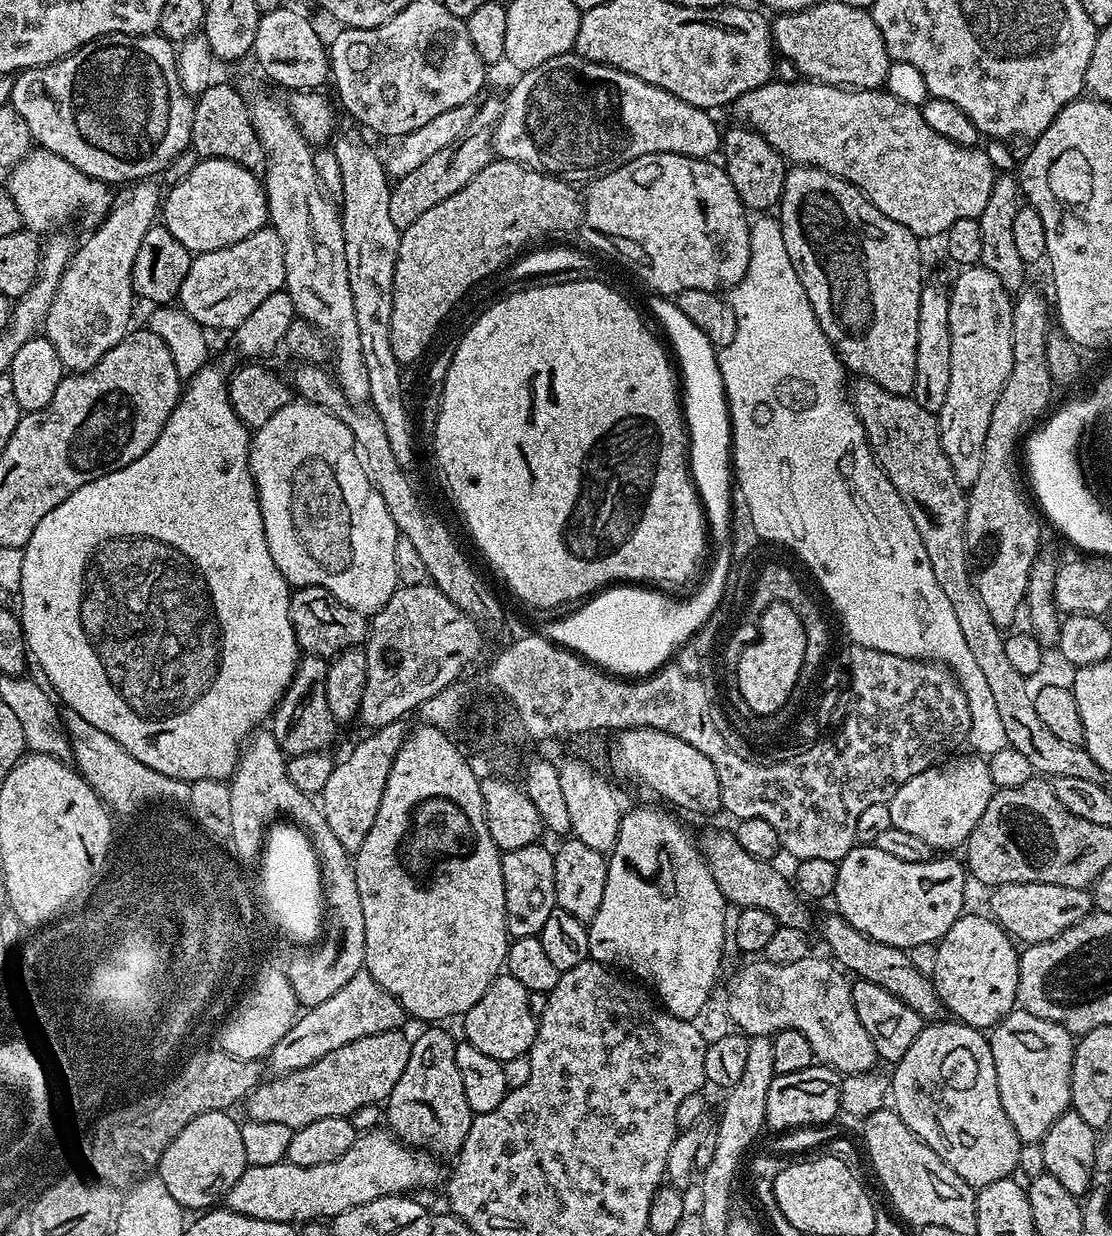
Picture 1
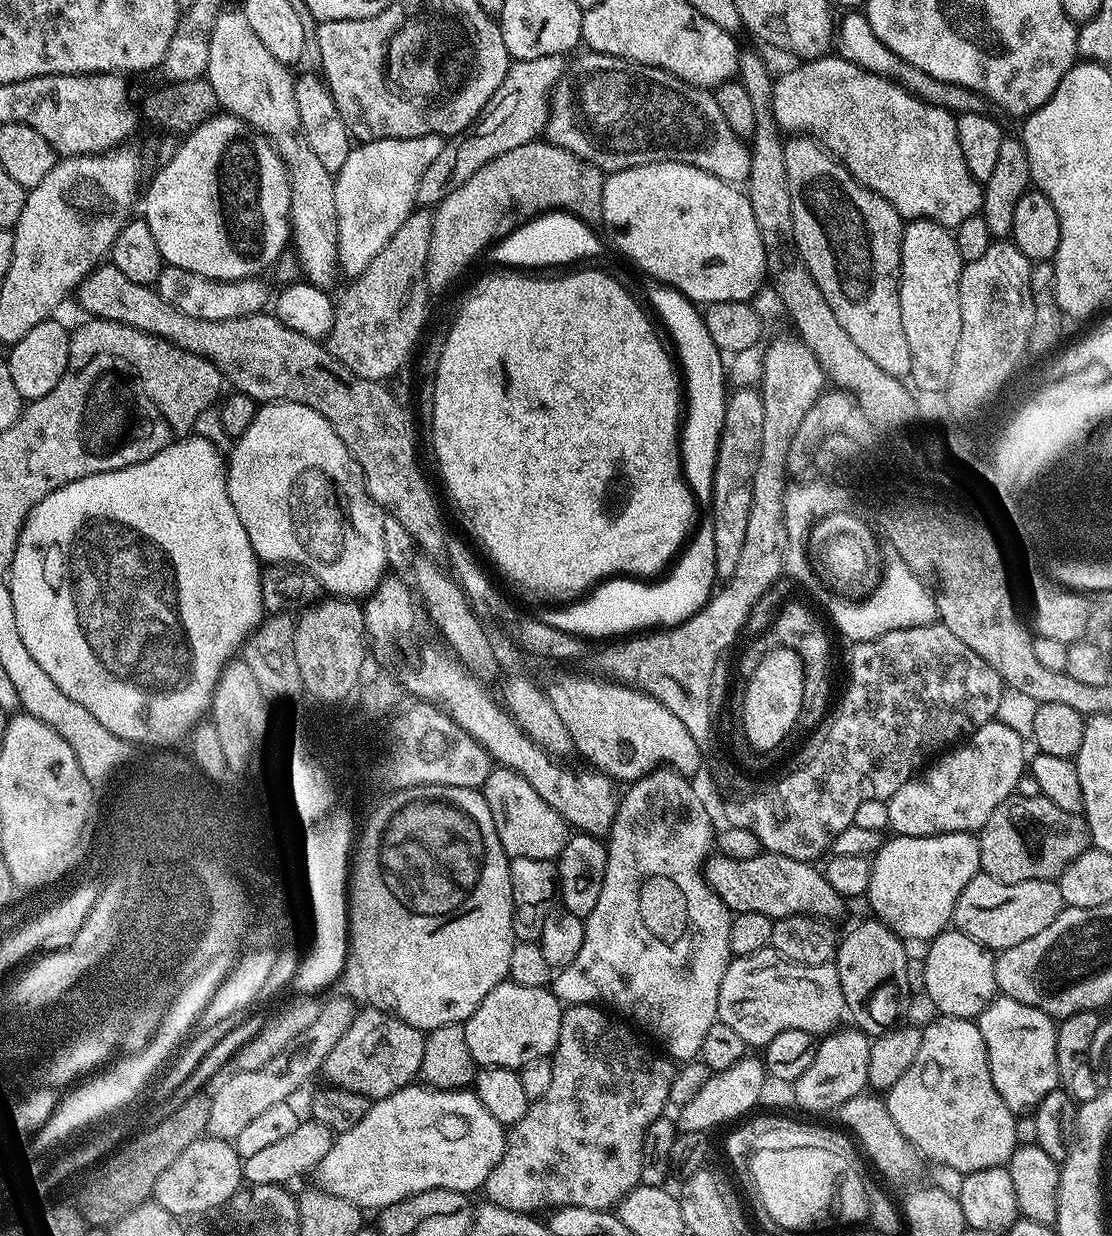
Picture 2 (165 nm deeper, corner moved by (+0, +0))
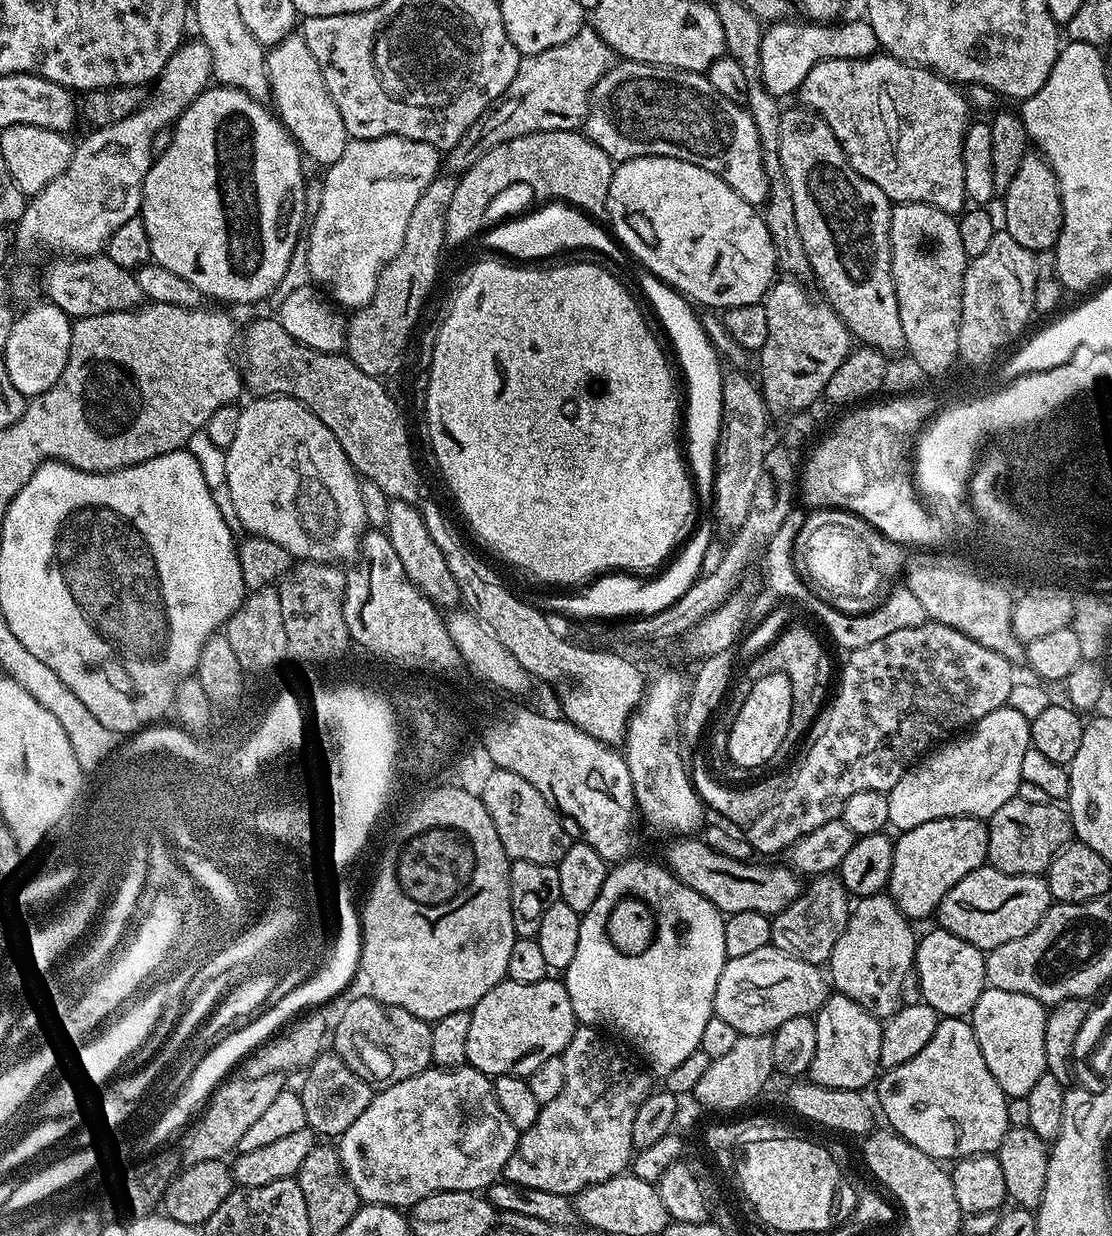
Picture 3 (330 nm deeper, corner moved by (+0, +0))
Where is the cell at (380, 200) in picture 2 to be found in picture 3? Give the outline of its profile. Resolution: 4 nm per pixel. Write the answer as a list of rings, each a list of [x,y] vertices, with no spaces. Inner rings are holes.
[[[383,136],[373,140],[349,139],[346,154],[342,154],[338,162],[327,165],[325,172],[328,173],[322,176],[324,189],[318,198],[320,209],[313,220],[311,217],[306,232],[308,249],[304,252],[304,260],[308,263],[309,274],[317,280],[315,283],[337,305],[345,304],[348,310],[355,310],[368,303],[376,292],[380,272],[394,258],[394,254],[398,254],[406,238],[406,226],[410,223],[410,214],[414,214],[414,206],[418,206],[418,198],[422,198],[422,190],[430,186],[441,168],[441,149],[401,136]]]

